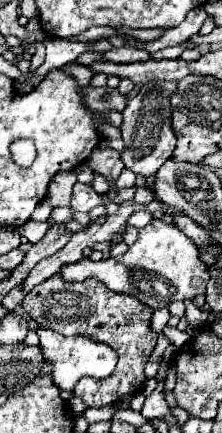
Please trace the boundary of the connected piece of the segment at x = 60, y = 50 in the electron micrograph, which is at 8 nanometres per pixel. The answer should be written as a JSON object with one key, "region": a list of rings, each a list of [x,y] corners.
{"region":[[[54,36],[48,38],[44,46],[46,46],[46,62],[36,72],[30,72],[30,74],[46,74],[54,68],[62,68],[64,64],[74,62],[84,50],[110,50],[112,48],[112,44],[106,40],[88,46],[84,42],[68,42],[68,40],[54,38]]]}

